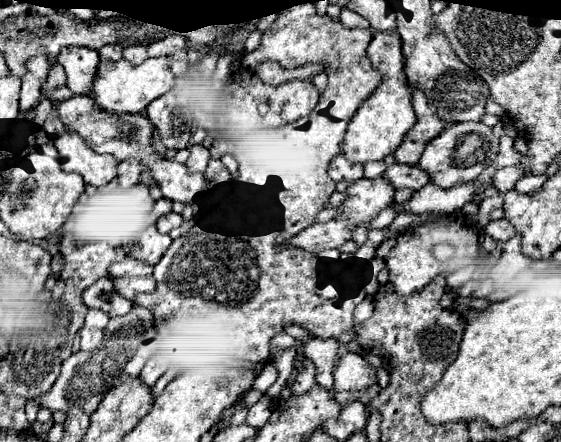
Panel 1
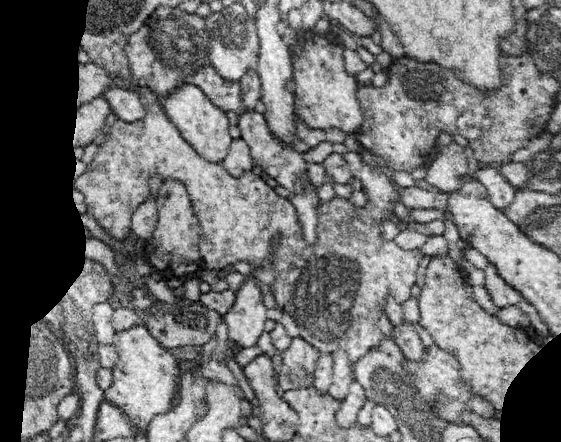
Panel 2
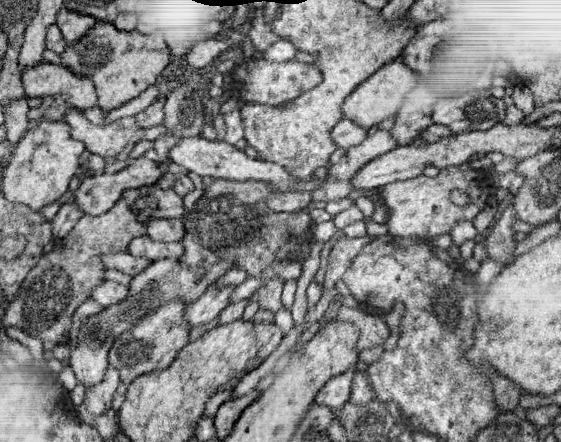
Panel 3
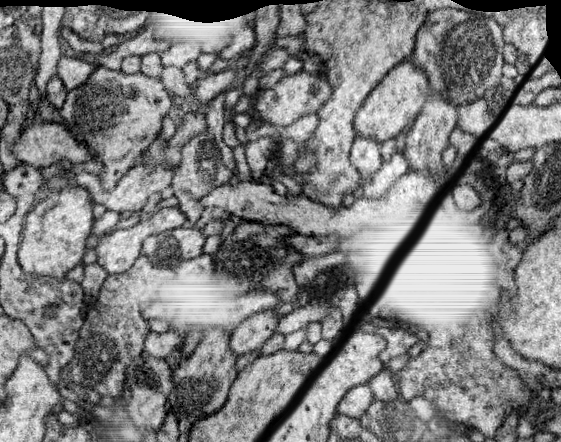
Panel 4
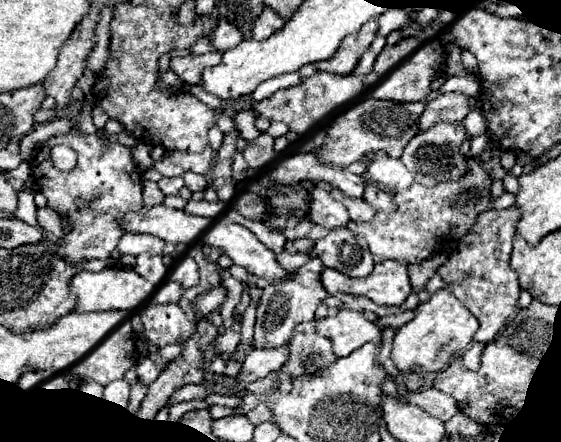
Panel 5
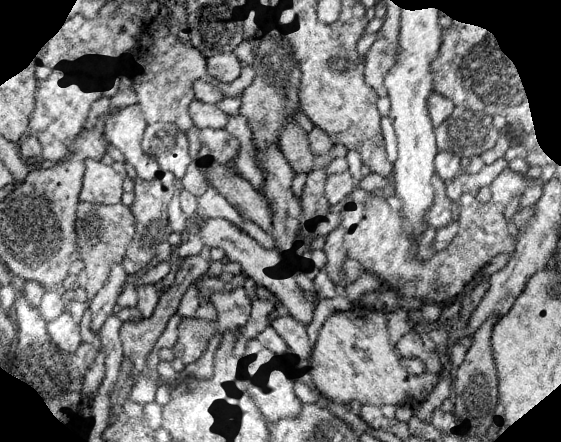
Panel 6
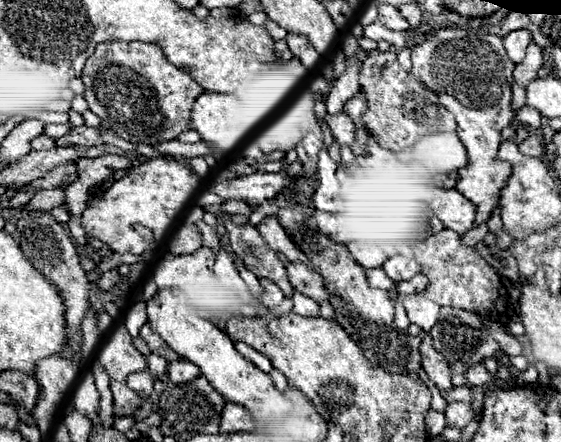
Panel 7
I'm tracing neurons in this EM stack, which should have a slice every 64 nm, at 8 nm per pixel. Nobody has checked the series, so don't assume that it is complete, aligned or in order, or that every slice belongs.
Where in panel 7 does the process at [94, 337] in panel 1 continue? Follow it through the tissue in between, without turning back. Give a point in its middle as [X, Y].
[422, 313]

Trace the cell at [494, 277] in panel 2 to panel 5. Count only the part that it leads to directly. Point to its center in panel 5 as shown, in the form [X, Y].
[347, 56]

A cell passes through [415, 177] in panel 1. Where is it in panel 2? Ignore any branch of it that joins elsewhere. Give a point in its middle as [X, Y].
[251, 93]

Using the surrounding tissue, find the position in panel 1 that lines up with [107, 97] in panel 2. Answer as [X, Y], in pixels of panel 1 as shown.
[393, 25]

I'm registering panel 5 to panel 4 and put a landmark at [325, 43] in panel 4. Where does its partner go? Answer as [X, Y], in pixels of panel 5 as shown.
[123, 351]

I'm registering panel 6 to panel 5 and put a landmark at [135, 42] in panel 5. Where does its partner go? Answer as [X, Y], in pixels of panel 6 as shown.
[479, 243]

